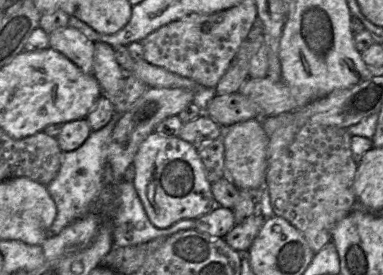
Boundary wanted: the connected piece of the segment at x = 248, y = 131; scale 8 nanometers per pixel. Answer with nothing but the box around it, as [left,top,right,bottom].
[222,119,269,192]

